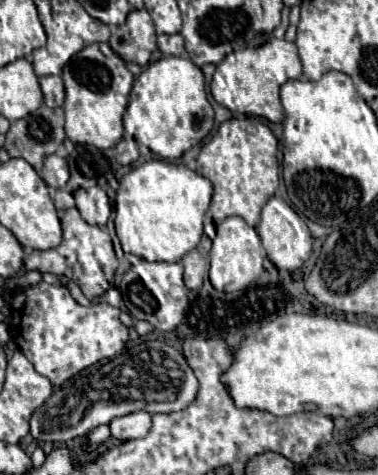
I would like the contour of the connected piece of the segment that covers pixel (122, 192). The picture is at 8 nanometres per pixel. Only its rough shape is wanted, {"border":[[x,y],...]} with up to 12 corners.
{"border":[[153,159],[119,181],[123,251],[181,261],[203,235],[211,181]]}

